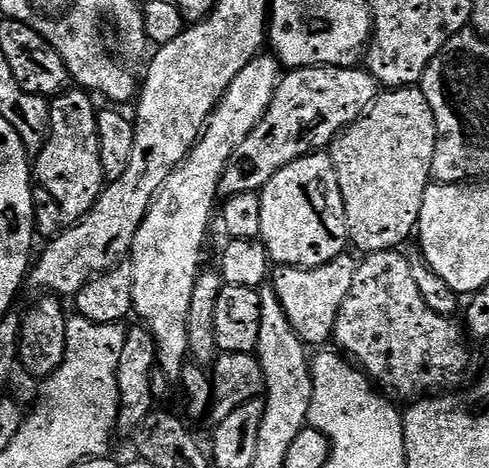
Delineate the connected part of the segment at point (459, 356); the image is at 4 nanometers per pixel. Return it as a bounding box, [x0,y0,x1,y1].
[335,249,468,399]

